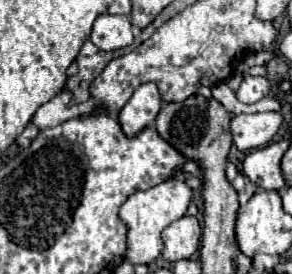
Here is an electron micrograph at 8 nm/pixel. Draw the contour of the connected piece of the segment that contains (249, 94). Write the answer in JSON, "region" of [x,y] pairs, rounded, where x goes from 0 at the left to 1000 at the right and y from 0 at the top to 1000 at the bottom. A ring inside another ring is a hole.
{"region":[[[839,274],[832,303],[818,310],[818,325],[812,325],[805,347],[812,347],[812,361],[825,376],[860,383],[860,376],[880,376],[901,354],[914,354],[921,332],[928,332],[928,296],[914,281],[860,281],[860,274]]]}

